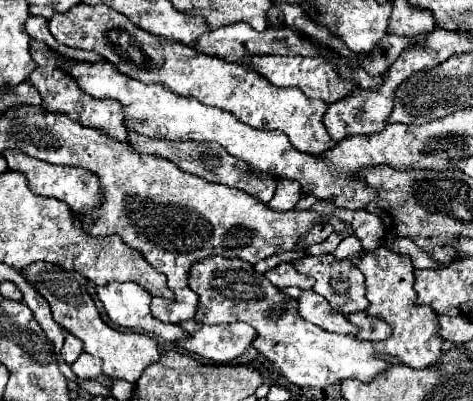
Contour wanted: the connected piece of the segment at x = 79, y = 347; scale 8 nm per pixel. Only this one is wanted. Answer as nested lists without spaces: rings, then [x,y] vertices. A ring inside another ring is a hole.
[[[67,332],[67,336],[65,336],[65,344],[63,344],[63,348],[61,348],[61,356],[63,356],[63,360],[65,360],[67,364],[73,364],[81,352],[83,352],[83,344],[81,344],[81,340],[79,340],[77,336],[73,336],[73,334]]]

